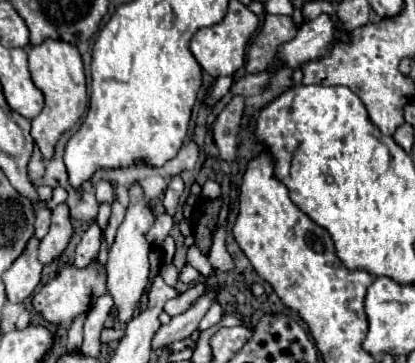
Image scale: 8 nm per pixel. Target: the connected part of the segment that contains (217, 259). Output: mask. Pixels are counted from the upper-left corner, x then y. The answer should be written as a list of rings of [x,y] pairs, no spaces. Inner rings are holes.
[[[220,229],[216,235],[214,235],[214,245],[208,253],[208,259],[212,263],[214,269],[222,269],[222,271],[230,271],[232,269],[232,257],[228,255],[226,247],[224,247],[224,239],[226,239],[226,231]]]

